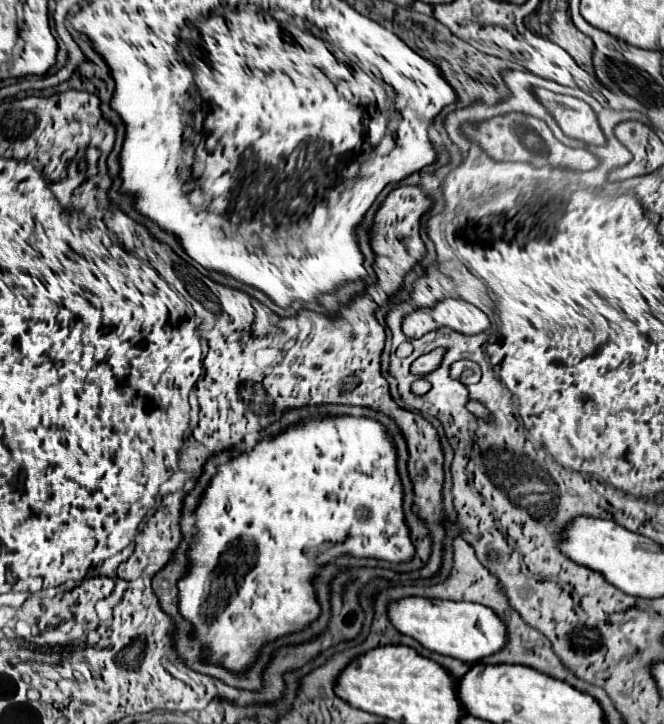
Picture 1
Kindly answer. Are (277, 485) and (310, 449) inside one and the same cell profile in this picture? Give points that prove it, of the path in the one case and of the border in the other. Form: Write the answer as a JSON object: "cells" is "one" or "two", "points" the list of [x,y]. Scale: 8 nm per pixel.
{"cells":"one","points":[[295,468]]}

